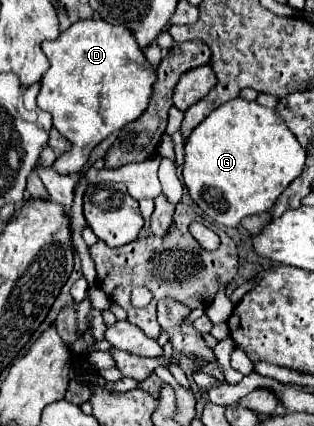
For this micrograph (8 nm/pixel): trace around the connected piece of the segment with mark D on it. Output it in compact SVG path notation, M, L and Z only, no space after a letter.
M83 19L83 21L73 23L57 39L45 41L43 53L47 55L51 65L45 73L45 79L41 79L41 91L37 95L37 105L43 111L49 111L53 115L53 127L71 143L71 149L59 155L57 161L53 163L53 167L59 173L69 175L69 173L81 171L81 167L89 159L91 149L99 141L103 141L113 131L141 117L141 113L147 109L151 95L153 95L155 69L145 59L143 49L137 45L129 29L125 29L123 25L111 25L103 19Z

